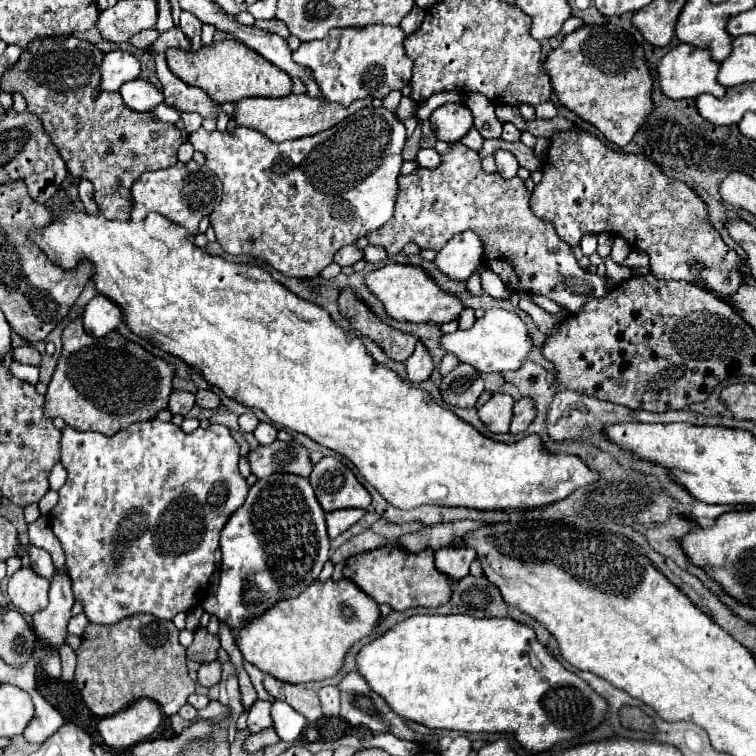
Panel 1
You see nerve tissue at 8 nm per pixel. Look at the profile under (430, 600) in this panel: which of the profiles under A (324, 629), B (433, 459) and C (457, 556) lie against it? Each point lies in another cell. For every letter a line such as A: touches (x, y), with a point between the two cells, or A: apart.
A: touches (361, 589)
B: apart
C: touches (440, 571)

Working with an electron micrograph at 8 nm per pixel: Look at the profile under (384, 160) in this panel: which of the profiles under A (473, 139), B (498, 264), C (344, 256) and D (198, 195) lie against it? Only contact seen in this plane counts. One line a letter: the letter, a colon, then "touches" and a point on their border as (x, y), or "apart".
A: apart
B: touches (393, 208)
C: touches (341, 248)
D: touches (221, 184)

